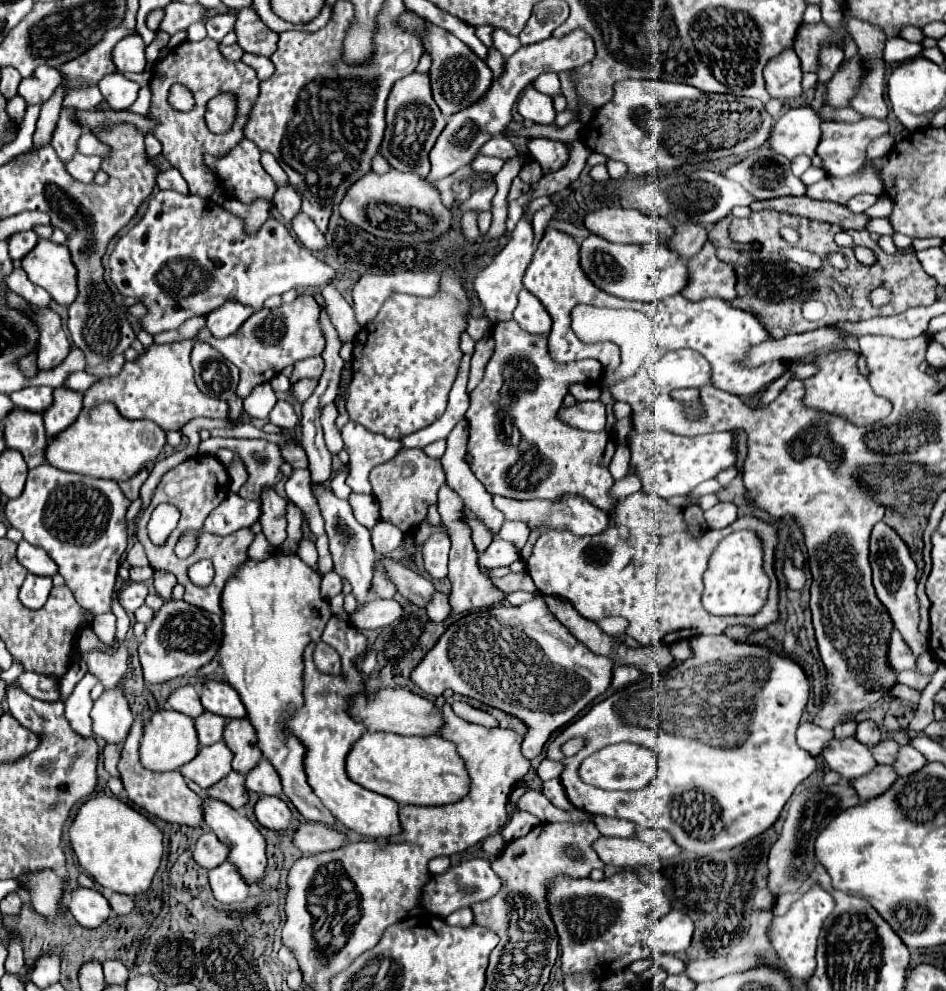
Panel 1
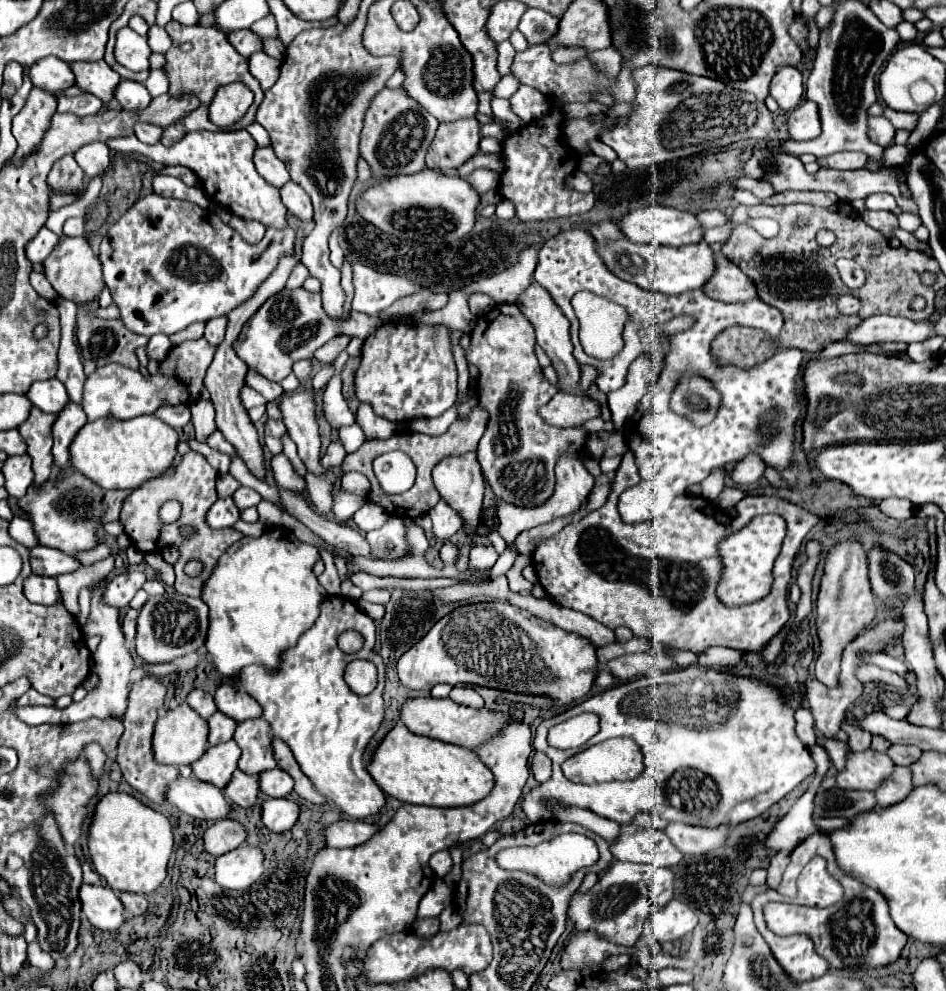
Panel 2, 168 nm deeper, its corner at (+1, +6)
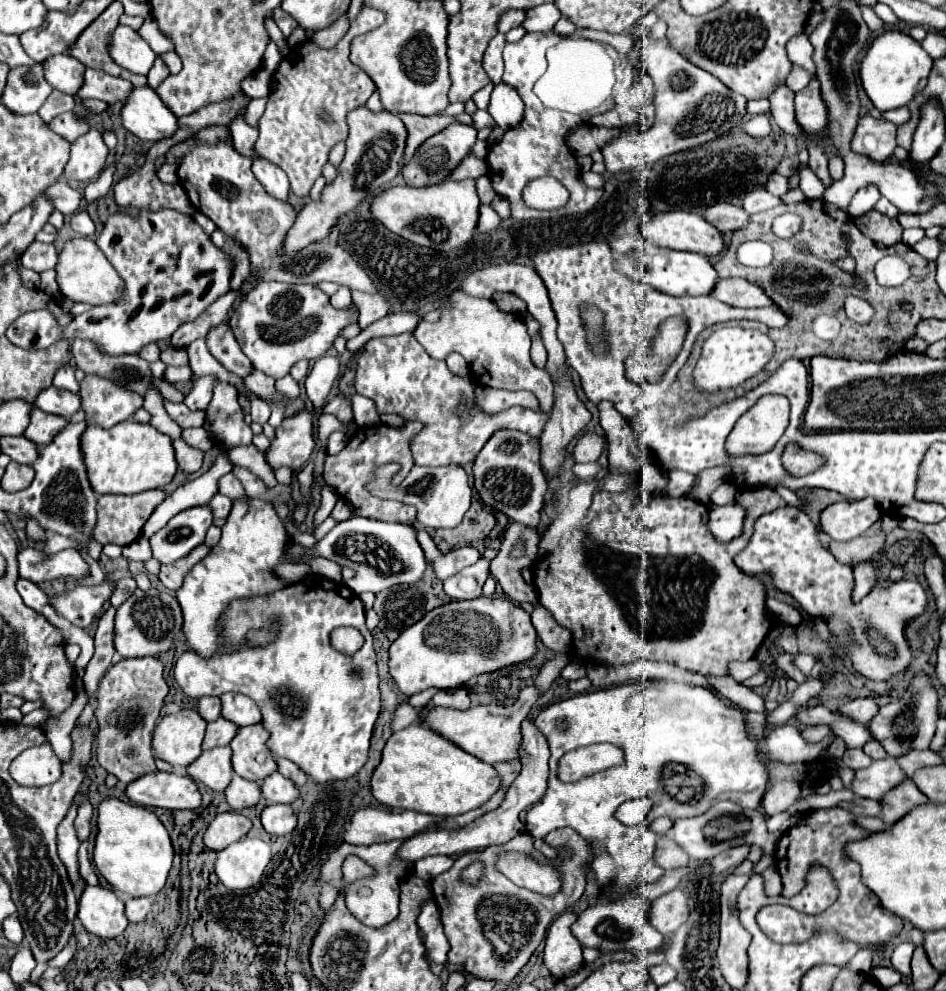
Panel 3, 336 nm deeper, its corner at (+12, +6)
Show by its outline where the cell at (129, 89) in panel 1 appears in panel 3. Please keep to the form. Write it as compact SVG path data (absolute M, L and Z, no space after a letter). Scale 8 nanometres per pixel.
M148 86L132 88L120 108L120 118L132 136L146 142L162 140L176 130L174 114L170 114L158 94Z

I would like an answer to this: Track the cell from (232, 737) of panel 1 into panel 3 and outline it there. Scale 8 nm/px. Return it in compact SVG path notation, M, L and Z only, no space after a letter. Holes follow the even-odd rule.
M252 724L238 728L234 742L230 742L232 748L232 768L238 776L246 780L260 782L272 772L276 772L276 760L266 748L268 734L262 728L262 724ZM258 754L264 754L264 762L258 762Z

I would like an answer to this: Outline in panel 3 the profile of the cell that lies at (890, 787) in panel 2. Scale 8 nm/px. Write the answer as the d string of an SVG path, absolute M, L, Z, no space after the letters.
M906 776L898 786L886 792L886 802L882 800L882 820L886 826L890 826L898 818L902 818L908 810L924 802L928 802L924 794L914 786L912 778Z

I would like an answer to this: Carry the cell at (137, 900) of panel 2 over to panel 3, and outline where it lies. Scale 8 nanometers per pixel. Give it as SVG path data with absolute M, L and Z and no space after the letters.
M146 896L146 898L126 898L124 908L126 908L126 918L130 922L140 922L146 918L146 914L150 912L154 902L154 896Z

